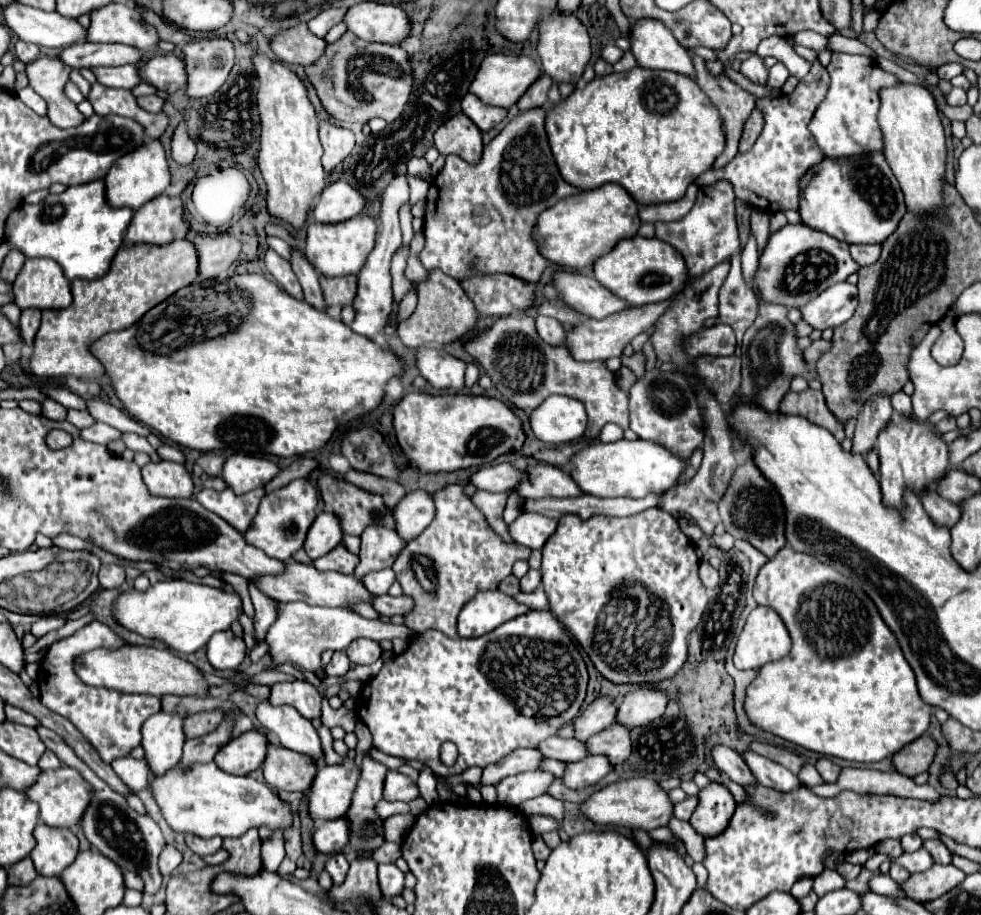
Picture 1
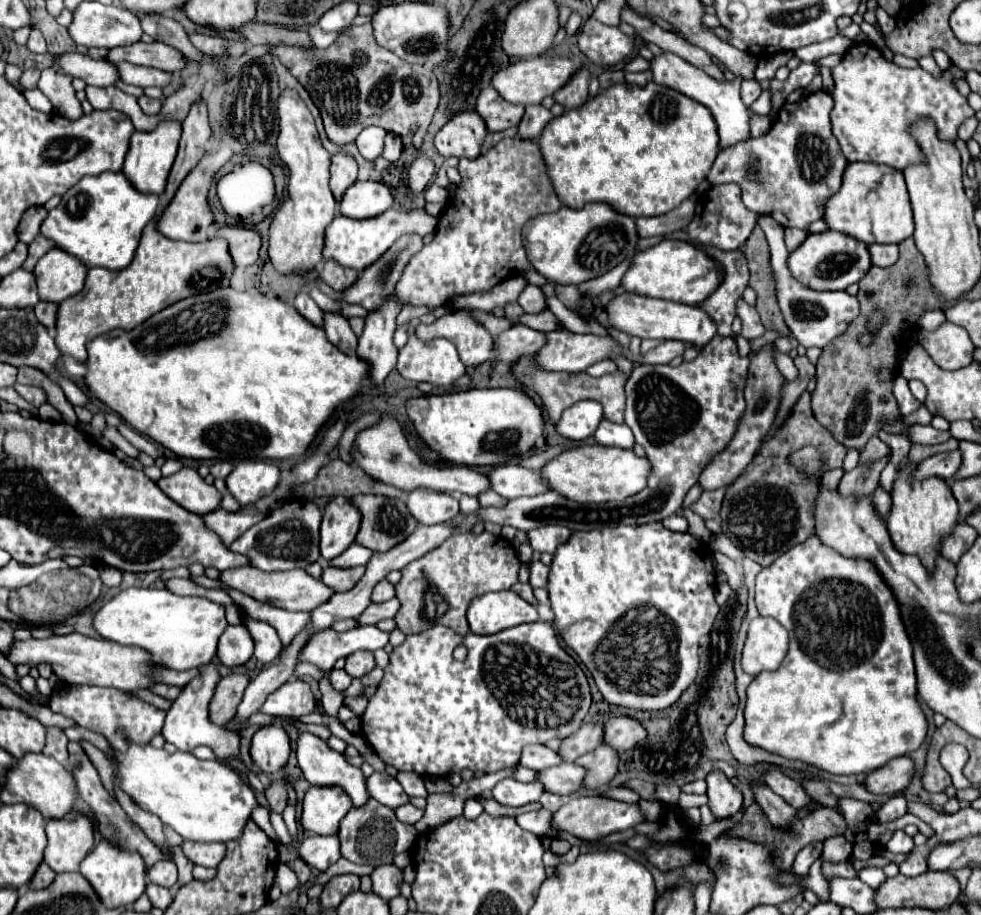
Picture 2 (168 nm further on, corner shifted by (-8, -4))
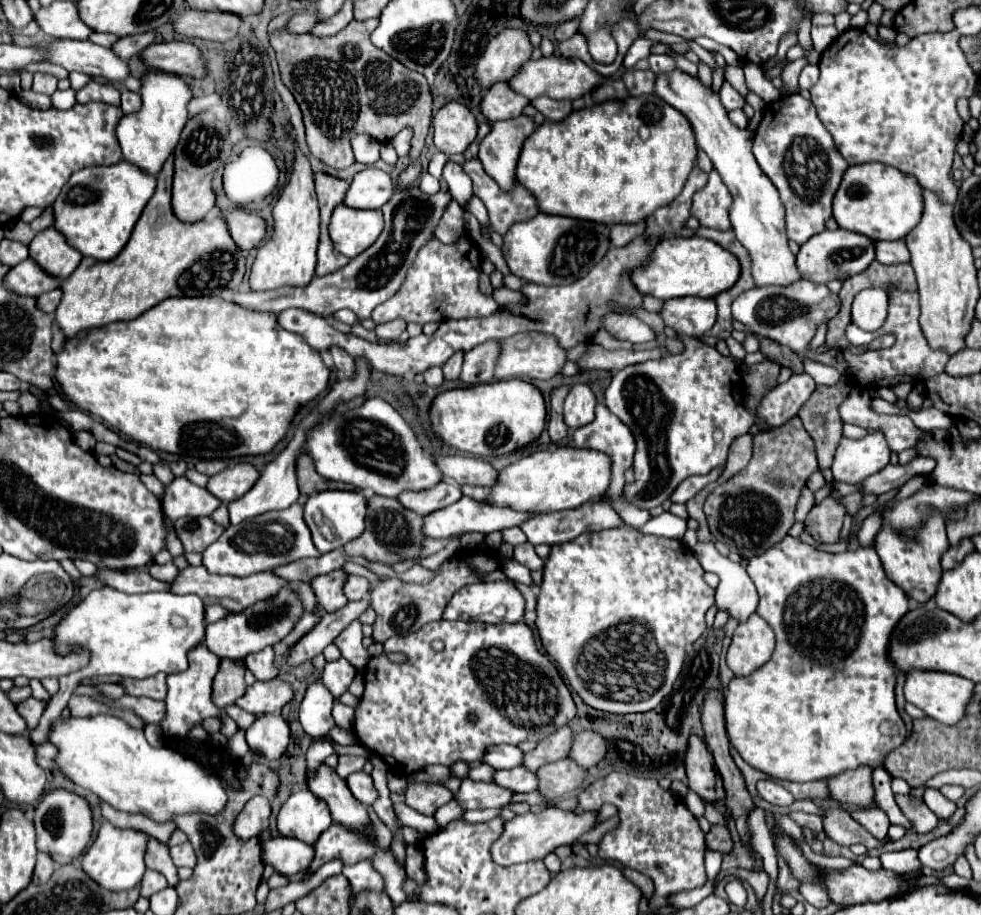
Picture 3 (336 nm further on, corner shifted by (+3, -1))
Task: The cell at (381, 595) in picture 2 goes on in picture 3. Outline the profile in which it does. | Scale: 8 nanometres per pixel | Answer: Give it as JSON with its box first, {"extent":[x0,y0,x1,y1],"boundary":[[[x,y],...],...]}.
{"extent":[343,575,371,601],"boundary":[[[349,575],[345,579],[345,585],[343,585],[343,593],[349,601],[359,601],[363,599],[367,593],[371,591],[371,585],[365,577],[357,577],[357,575]]]}

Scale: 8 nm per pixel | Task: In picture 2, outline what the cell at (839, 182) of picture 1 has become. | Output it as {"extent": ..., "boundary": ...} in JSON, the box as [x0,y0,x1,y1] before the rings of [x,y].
{"extent":[822,162,914,244],"boundary":[[[850,162],[840,190],[824,202],[822,220],[828,224],[828,230],[842,232],[864,244],[898,244],[906,240],[912,236],[914,222],[902,172],[884,164]]]}

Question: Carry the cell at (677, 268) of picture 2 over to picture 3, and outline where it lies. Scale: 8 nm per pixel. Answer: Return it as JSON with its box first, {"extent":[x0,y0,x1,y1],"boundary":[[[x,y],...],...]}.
{"extent":[633,237,739,299],"boundary":[[[673,237],[661,241],[651,257],[645,271],[635,271],[633,283],[643,295],[653,295],[659,299],[673,297],[717,297],[719,293],[731,289],[739,279],[739,259],[705,237]]]}

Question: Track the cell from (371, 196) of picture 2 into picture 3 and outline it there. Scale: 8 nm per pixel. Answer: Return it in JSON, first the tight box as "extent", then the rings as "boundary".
{"extent":[345,169,395,209],"boundary":[[[379,169],[359,171],[345,195],[345,205],[355,209],[381,209],[393,195],[395,183],[389,173]]]}

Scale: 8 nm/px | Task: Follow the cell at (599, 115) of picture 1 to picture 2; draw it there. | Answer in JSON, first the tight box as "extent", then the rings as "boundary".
{"extent":[538,82,720,218],"boundary":[[[622,82],[602,90],[584,106],[566,110],[562,116],[554,118],[542,130],[538,142],[546,158],[554,190],[558,190],[558,196],[566,206],[582,208],[588,202],[600,200],[634,218],[660,216],[670,212],[670,208],[678,208],[696,192],[720,152],[718,126],[710,110],[682,92],[656,82],[648,82],[646,86]]]}

